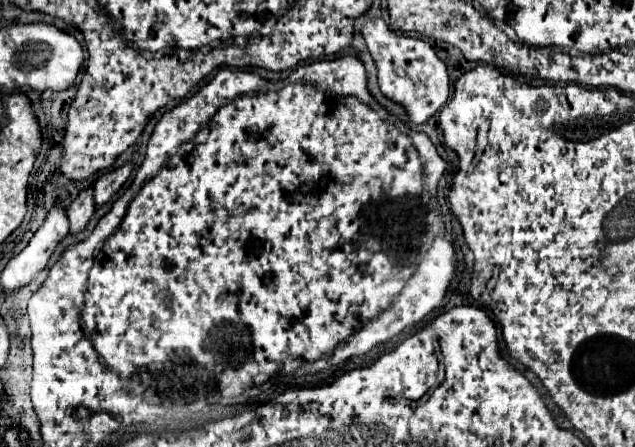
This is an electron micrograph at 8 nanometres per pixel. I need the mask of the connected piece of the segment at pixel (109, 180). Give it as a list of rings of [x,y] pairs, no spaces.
[[[125,164],[125,166],[121,166],[119,170],[113,170],[113,172],[107,172],[107,174],[103,174],[97,182],[95,182],[95,210],[99,210],[103,204],[107,204],[111,198],[113,198],[113,194],[125,184],[125,180],[129,178],[129,174],[131,174],[131,164]]]

